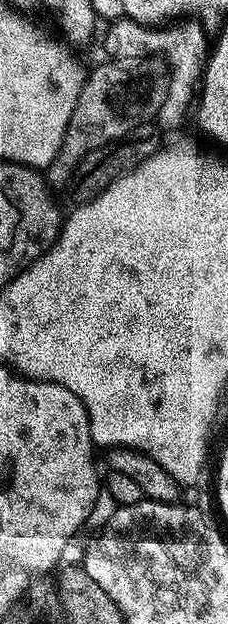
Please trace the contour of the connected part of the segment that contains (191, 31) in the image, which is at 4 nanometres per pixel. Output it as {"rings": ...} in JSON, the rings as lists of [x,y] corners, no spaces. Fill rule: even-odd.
{"rings":[[[127,16],[119,17],[108,22],[109,30],[105,33],[105,49],[110,58],[143,57],[146,55],[162,55],[169,63],[169,94],[165,106],[159,114],[159,125],[168,131],[180,123],[185,111],[190,110],[195,99],[195,90],[203,75],[207,60],[207,30],[196,19],[181,19],[164,27],[145,25],[142,21],[133,21]]]}

